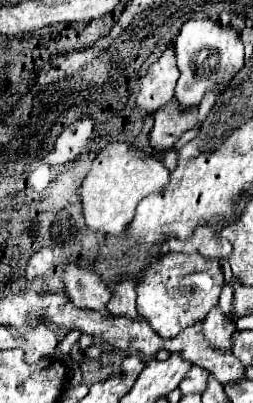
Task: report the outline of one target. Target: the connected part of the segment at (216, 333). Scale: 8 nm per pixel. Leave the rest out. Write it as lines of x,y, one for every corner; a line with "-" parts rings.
217,307
217,309
211,309
211,313
207,313
207,317
203,319
203,335
205,339
215,347
215,349
231,349
231,343
233,343
233,333
235,333
235,323
233,321
227,321
227,315
223,315
223,311

